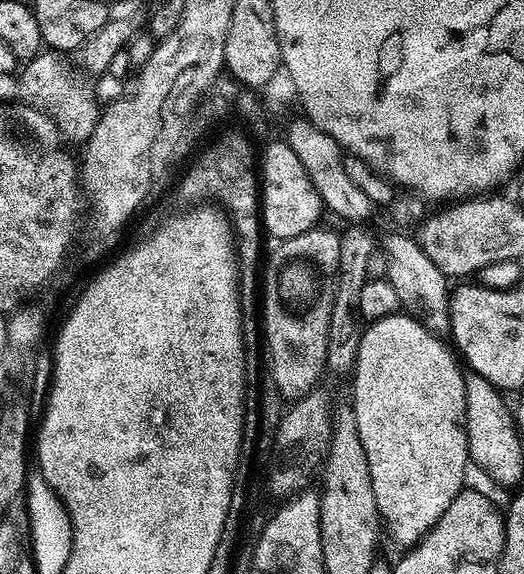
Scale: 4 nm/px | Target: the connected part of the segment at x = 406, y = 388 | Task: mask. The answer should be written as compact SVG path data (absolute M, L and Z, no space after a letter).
M393 315L381 321L373 321L365 328L363 335L360 336L360 346L354 366L356 378L352 381L352 413L356 416L354 418L356 434L362 443L362 451L366 451L366 463L370 463L370 483L374 483L374 499L378 503L383 528L387 536L389 533L398 544L404 545L403 547L411 547L422 540L424 535L432 530L434 523L442 519L446 507L450 507L450 503L454 503L454 499L460 494L460 490L465 488L464 472L470 469L466 435L466 387L464 386L466 373L457 354L451 348L448 350L440 341L443 340L429 331L421 321L415 321L413 317L407 315Z

